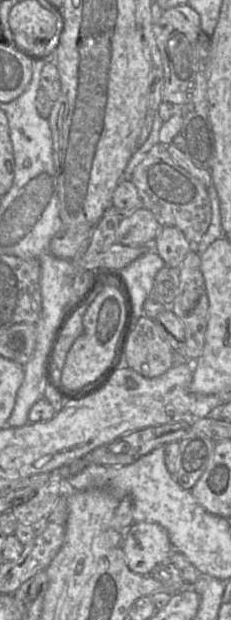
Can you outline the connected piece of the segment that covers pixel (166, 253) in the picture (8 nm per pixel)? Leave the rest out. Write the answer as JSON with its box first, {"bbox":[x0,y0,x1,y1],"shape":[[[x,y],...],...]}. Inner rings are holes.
{"bbox":[149,226,192,269],"shape":[[[165,226],[160,229],[149,248],[160,255],[166,266],[179,269],[185,256],[192,251],[192,246],[178,228]]]}

